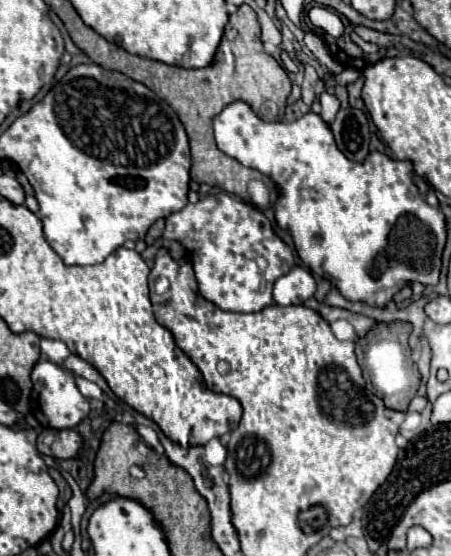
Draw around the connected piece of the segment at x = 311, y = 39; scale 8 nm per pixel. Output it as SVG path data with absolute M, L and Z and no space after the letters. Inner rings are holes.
M308 32L308 34L306 34L306 44L304 44L304 46L306 46L324 66L328 66L328 70L330 70L332 74L338 74L338 72L344 70L344 66L332 58L332 54L328 52L328 48L326 48L326 44L322 42L320 36Z

